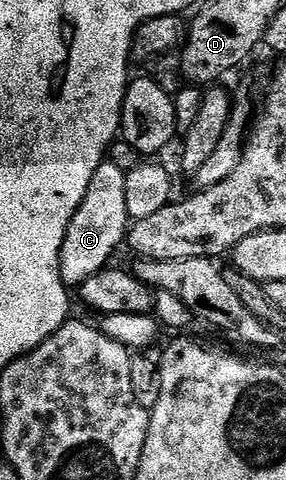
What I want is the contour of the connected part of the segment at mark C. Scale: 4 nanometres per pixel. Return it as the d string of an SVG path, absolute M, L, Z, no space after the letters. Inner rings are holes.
M108 161L95 169L95 177L91 177L91 185L75 217L71 217L71 225L67 225L67 237L63 237L59 273L66 288L80 288L87 277L95 277L95 273L106 270L110 266L109 258L126 242L131 220L127 213L125 173L119 165Z

